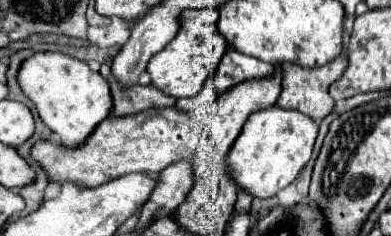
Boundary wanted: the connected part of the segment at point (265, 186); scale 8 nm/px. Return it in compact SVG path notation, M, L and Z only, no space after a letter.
M278 106L266 108L264 112L256 112L256 116L248 118L244 132L236 138L224 160L224 170L240 192L250 194L252 198L272 198L282 188L290 186L308 164L316 136L318 124L308 120L308 116Z

